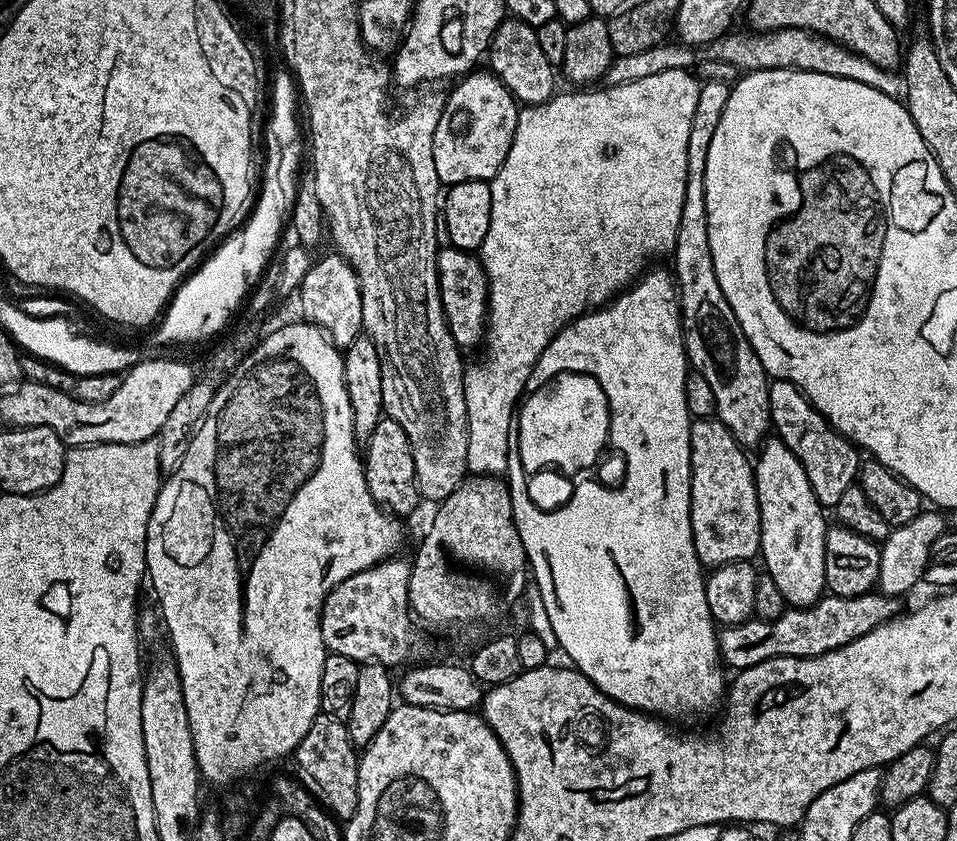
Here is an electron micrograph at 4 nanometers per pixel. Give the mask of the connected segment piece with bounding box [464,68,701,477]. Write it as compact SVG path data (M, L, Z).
M686 68L662 70L660 74L649 74L646 78L638 78L636 82L602 86L598 92L572 90L576 92L562 93L561 91L546 102L529 104L519 109L510 150L498 174L490 181L492 186L490 230L486 230L486 238L478 249L480 265L484 268L488 279L488 319L486 343L483 345L484 361L474 365L473 368L471 365L464 373L468 415L466 462L469 473L494 477L507 473L510 453L504 449L504 436L510 433L508 416L513 411L512 396L526 391L536 359L542 354L542 350L546 350L546 346L556 337L556 333L565 324L578 319L585 312L607 305L609 300L623 292L649 267L647 264L655 256L660 256L663 252L664 255L671 253L678 234L678 218L682 218L682 198L686 198L686 142L690 142L690 122L694 122L694 106L698 106L701 85L701 81L695 80L692 75L693 73Z

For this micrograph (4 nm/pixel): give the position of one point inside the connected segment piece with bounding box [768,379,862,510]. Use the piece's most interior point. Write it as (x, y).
(832, 462)

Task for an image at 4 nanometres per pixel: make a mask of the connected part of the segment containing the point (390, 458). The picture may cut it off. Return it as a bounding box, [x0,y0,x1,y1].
[363,418,422,518]

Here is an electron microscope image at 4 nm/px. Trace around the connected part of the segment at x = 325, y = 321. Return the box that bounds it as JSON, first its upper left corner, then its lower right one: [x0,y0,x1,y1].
[298,254,363,350]

